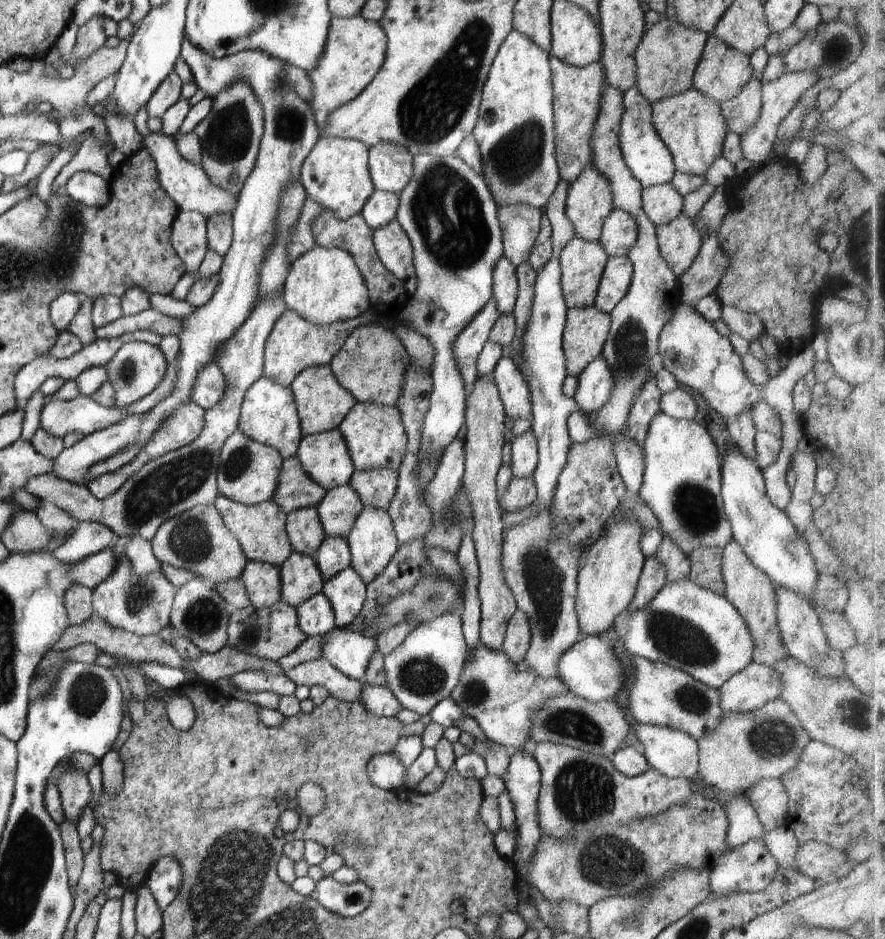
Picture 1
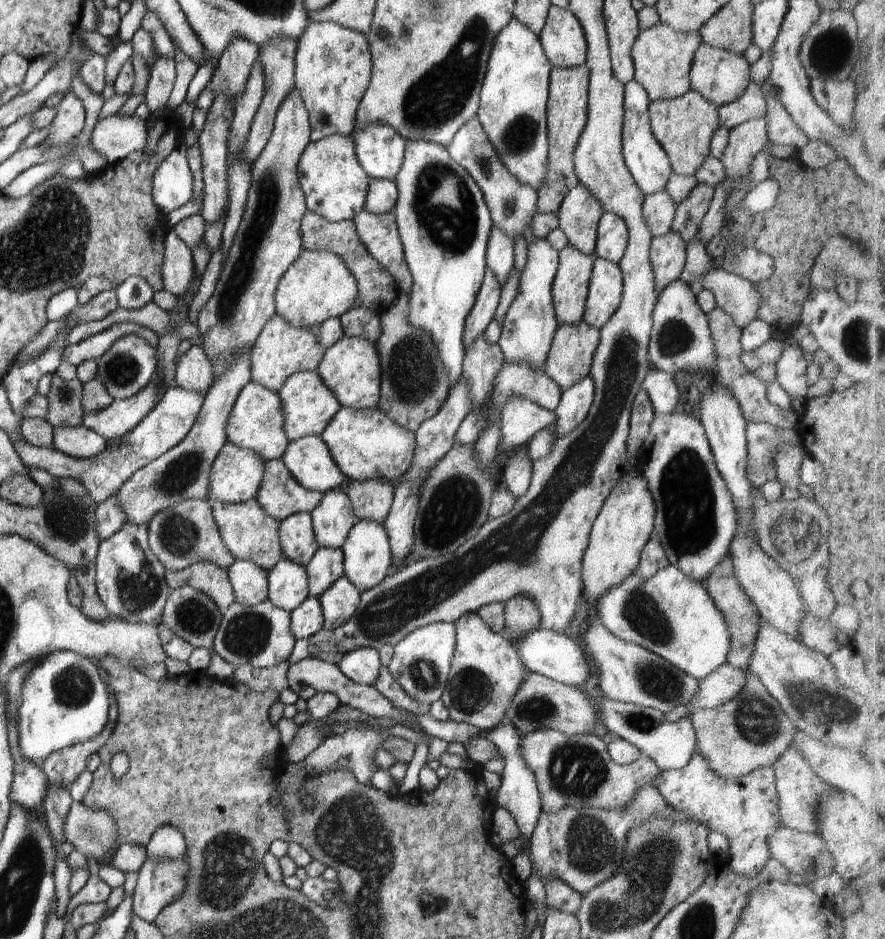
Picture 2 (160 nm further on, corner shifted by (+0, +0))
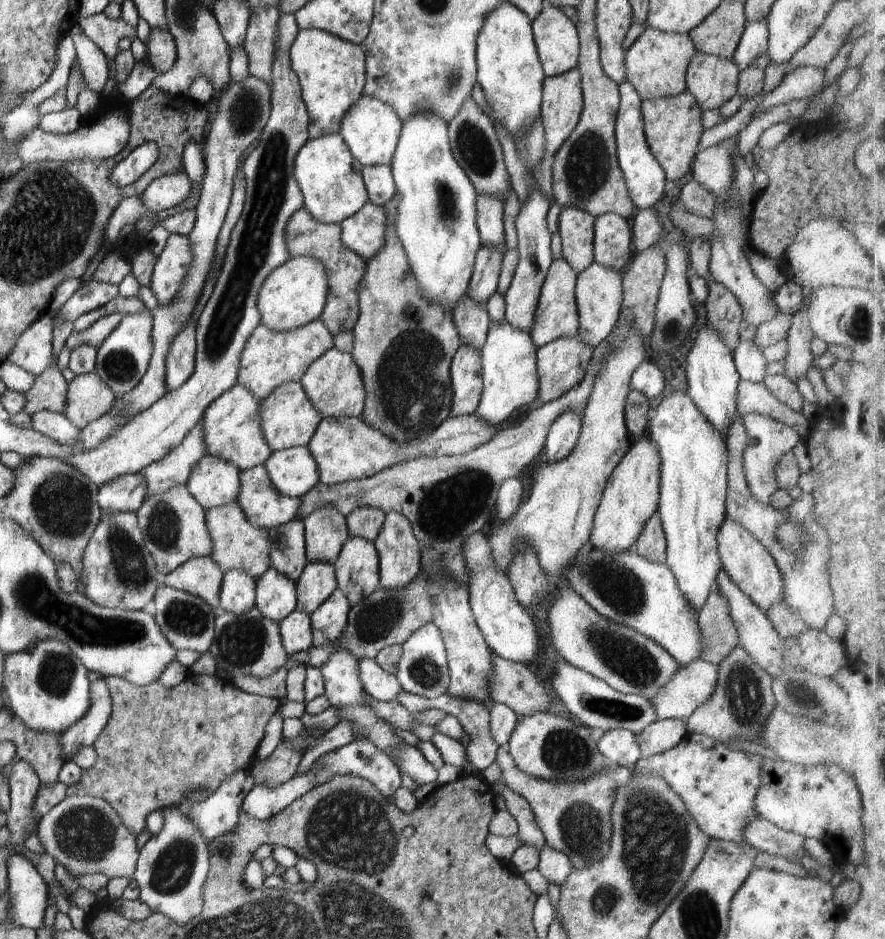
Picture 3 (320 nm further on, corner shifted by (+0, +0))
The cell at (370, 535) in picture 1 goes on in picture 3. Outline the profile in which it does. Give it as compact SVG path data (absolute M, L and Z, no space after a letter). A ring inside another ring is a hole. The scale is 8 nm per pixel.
M350 537L333 564L337 588L355 607L379 588L379 558L372 541Z

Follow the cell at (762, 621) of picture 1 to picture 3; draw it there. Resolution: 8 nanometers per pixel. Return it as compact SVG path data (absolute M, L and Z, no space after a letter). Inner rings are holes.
M715 584L697 616L697 623L703 634L703 652L700 659L719 665L739 644L739 636L729 613L728 601Z

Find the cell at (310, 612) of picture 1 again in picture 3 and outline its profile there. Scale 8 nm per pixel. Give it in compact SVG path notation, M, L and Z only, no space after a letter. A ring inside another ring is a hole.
M294 611L284 617L279 622L279 631L288 658L313 646L311 620L303 612Z

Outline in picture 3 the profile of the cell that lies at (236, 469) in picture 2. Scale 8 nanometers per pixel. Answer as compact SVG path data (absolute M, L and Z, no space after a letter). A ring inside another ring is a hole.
M204 453L199 462L192 467L191 476L185 485L190 496L207 511L236 500L241 472L221 457Z

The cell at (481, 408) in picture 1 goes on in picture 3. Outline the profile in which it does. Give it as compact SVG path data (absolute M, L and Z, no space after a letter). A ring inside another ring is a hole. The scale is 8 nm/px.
M464 293L452 315L462 345L470 345L480 352L491 323L486 307L485 302L477 301L468 293Z

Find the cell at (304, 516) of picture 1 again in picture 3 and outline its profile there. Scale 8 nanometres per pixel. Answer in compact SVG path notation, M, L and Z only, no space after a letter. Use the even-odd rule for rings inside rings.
M292 520L268 533L271 567L296 582L309 563L306 556L305 524Z

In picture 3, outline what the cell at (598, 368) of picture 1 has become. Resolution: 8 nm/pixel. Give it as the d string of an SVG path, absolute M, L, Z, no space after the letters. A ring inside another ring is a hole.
M566 411L551 424L543 446L546 463L561 461L572 452L578 442L582 417L577 411Z

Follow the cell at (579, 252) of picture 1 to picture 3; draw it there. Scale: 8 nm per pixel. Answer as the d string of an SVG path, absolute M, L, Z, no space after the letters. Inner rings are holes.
M563 258L554 260L544 279L538 304L535 312L535 320L530 327L529 333L536 348L543 347L549 342L564 337L577 337L579 331L579 316L575 301L575 284L578 273L571 264Z

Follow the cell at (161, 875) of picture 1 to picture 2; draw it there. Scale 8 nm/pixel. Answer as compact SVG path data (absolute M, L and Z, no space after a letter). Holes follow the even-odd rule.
M162 825L154 831L146 847L147 858L151 861L163 858L175 859L185 856L187 842L182 831L172 825Z

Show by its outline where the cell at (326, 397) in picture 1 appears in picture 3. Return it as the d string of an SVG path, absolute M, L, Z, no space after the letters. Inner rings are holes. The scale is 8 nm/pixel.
M299 382L280 385L259 404L259 423L263 437L274 453L296 446L306 447L323 418L324 416L311 403Z

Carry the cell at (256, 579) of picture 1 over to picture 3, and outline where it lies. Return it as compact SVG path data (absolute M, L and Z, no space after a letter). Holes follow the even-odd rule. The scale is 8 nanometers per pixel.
M242 571L224 574L219 592L223 612L241 615L255 607L256 579Z

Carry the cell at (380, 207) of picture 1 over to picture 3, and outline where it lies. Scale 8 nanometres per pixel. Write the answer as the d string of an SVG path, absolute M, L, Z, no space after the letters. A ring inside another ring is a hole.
M377 164L363 166L361 173L370 203L382 207L396 195L397 188L390 165Z

